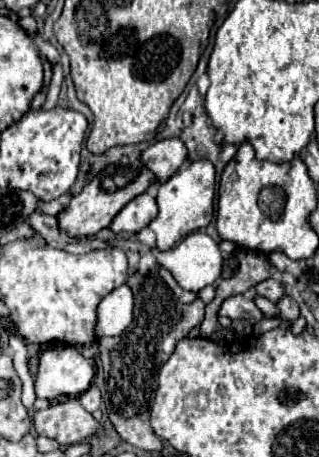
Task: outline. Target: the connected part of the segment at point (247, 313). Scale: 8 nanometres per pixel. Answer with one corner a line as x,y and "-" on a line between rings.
235,295
235,297
229,297
227,301
223,301
219,315
227,315
231,319
253,319
253,321
265,319
263,311
253,301
245,299
243,295

